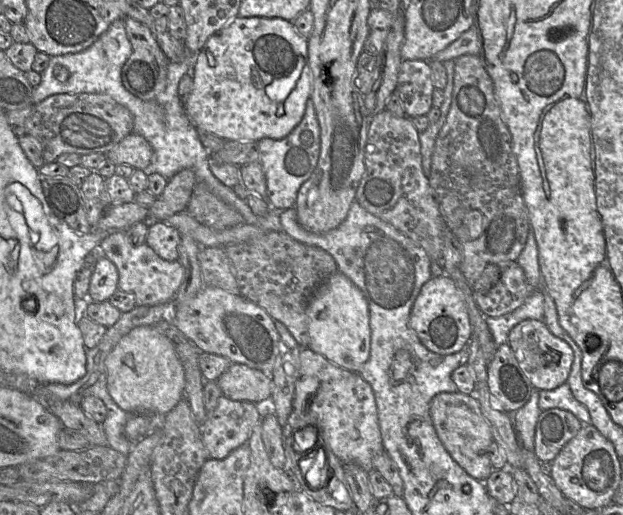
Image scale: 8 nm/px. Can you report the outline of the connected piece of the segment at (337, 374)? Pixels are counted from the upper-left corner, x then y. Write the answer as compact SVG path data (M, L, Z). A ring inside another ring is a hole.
M309 347L300 349L299 360L300 377L296 384L293 399L293 411L297 412L298 414L303 414L304 417L316 417L316 426L306 425L296 432L293 432L293 429L284 429L283 431L283 445L285 456L288 456L285 463L285 471L295 483L295 490L298 488L298 482L295 474L293 473L293 459L300 462L301 474L303 476L303 479L306 481L306 484L308 485L306 472L304 469L305 462L303 462L302 460L305 459L309 452L321 453L317 448L321 448L321 446L317 444L318 431L322 435L324 447L331 450L342 463L355 463L362 467L365 471L370 471L373 468L372 460L374 455L384 449L379 428L377 406L372 387L367 381L362 378L359 372L351 372L340 366L337 366L323 355L311 350ZM306 427L317 428L317 433L315 434L316 444L311 449L308 449L302 453L297 453L294 448L296 433L300 432Z

